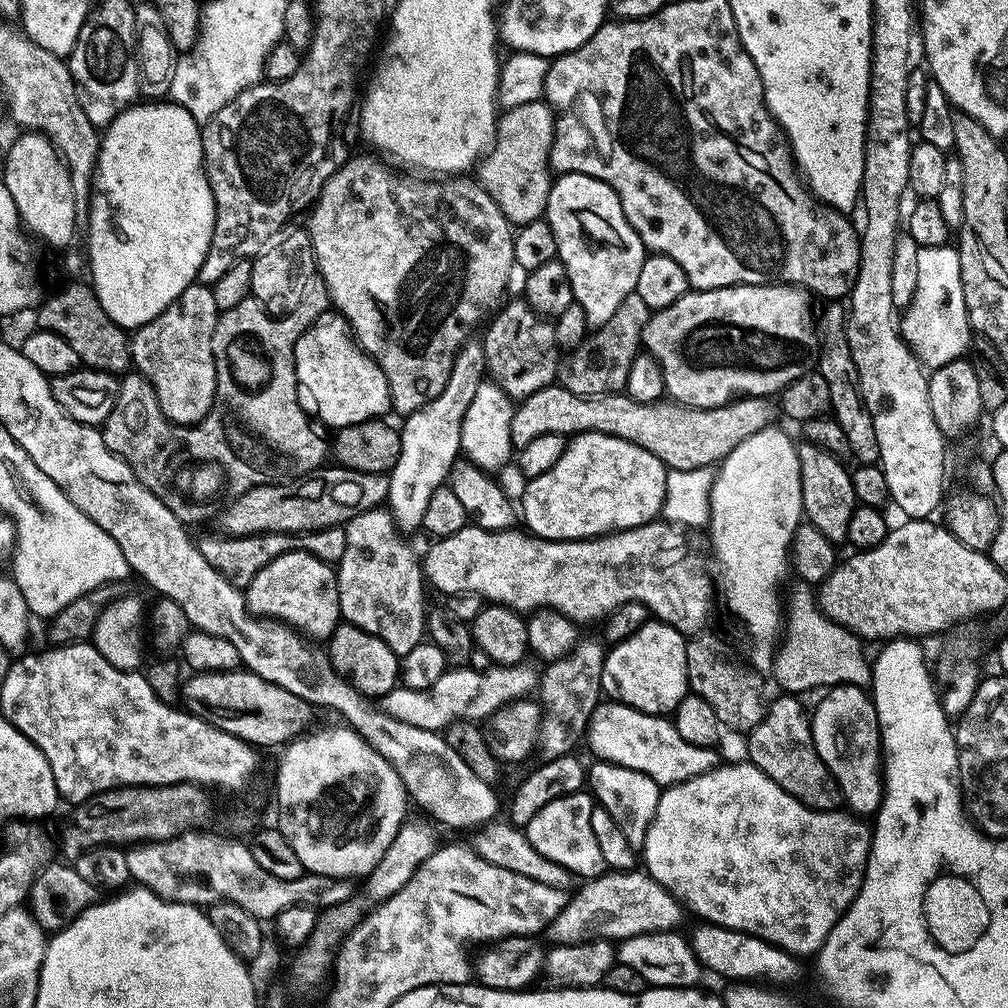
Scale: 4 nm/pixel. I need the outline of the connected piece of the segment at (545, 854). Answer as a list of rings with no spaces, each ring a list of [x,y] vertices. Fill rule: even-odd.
[[[587,791],[566,794],[562,798],[554,798],[547,806],[542,806],[534,818],[526,825],[528,841],[542,858],[550,858],[550,862],[558,862],[558,866],[566,866],[573,877],[595,878],[604,875],[606,865],[602,858],[602,850],[594,838],[594,829],[590,826],[590,814],[594,800]]]

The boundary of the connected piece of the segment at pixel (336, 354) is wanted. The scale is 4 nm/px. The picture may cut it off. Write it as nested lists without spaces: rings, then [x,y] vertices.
[[[335,311],[325,312],[300,335],[294,363],[304,411],[314,416],[316,412],[315,419],[321,425],[329,424],[332,430],[383,417],[392,407],[388,380],[380,367],[361,350]]]

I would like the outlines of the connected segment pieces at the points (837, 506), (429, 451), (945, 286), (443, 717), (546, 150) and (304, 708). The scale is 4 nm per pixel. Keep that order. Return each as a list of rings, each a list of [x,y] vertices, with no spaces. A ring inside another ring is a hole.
[[[807,442],[797,443],[796,453],[800,459],[802,502],[807,523],[822,530],[822,534],[826,534],[826,538],[830,541],[847,541],[850,530],[850,514],[854,514],[854,510],[858,507],[851,471],[841,460],[826,454],[826,450]]]
[[[475,338],[465,340],[456,353],[450,378],[446,378],[442,392],[405,419],[404,428],[400,431],[401,454],[388,476],[386,501],[401,529],[421,527],[422,514],[426,514],[426,502],[430,502],[430,494],[434,494],[434,490],[441,488],[449,479],[452,466],[461,455],[462,418],[470,402],[474,402],[478,386],[485,383],[487,366],[483,343]]]
[[[950,244],[936,247],[921,247],[918,252],[918,290],[900,318],[901,336],[909,348],[919,357],[925,369],[941,368],[947,362],[961,359],[972,344],[972,331],[966,314],[962,293],[961,264],[959,251]]]
[[[528,662],[491,666],[484,671],[469,666],[452,666],[428,689],[410,689],[405,686],[391,688],[386,697],[386,710],[398,718],[398,722],[440,732],[461,721],[487,721],[500,708],[531,697],[537,688],[537,669],[532,669]]]
[[[543,99],[507,109],[496,121],[496,138],[479,163],[478,183],[488,191],[490,198],[494,198],[513,226],[539,220],[548,211],[548,195],[554,179],[550,167],[554,137],[556,117]]]
[[[247,670],[230,672],[197,672],[189,675],[182,684],[182,704],[200,716],[207,724],[213,724],[218,730],[230,734],[239,740],[255,746],[257,749],[272,748],[275,744],[284,746],[305,728],[304,723],[311,716],[313,709],[298,694],[290,694],[290,690],[282,690],[282,686],[274,686],[274,682],[266,682],[258,678],[258,674]]]

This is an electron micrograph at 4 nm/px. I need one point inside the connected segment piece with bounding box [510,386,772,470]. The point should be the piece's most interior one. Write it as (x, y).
(685, 438)

